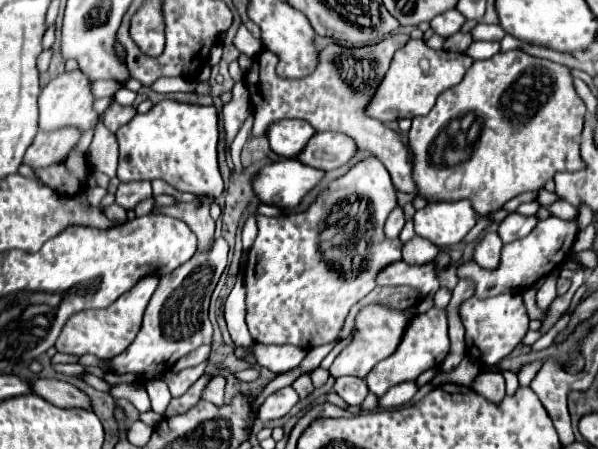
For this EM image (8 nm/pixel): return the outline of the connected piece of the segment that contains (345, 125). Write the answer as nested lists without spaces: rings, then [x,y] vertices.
[[[394,33],[380,39],[374,45],[352,49],[342,47],[338,43],[330,43],[318,53],[316,71],[308,79],[300,79],[298,83],[282,83],[282,79],[278,79],[274,73],[278,57],[268,50],[262,50],[246,73],[246,87],[250,89],[250,103],[254,111],[254,127],[250,135],[264,137],[268,133],[268,127],[282,119],[304,119],[316,131],[338,131],[352,137],[358,149],[364,149],[380,159],[380,163],[390,173],[396,189],[404,193],[416,193],[416,185],[410,173],[412,163],[406,147],[406,137],[394,133],[378,119],[366,115],[366,107],[374,97],[380,81],[384,79],[394,53],[408,39],[410,39],[408,35]]]

